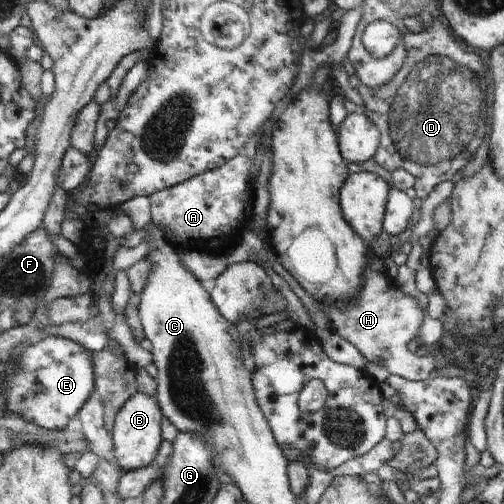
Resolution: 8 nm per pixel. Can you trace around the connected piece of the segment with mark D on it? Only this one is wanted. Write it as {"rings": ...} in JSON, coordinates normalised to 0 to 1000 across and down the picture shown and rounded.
{"rings":[[[865,24],[859,30],[863,36],[845,58],[800,71],[808,113],[774,163],[744,177],[716,167],[708,177],[720,194],[724,228],[752,256],[762,276],[740,310],[742,317],[774,343],[786,335],[808,337],[823,353],[819,373],[825,391],[835,395],[843,395],[873,361],[905,357],[913,337],[960,282],[962,266],[968,266],[968,242],[962,240],[966,147],[964,135],[956,131],[960,117],[921,99],[921,81],[901,67],[877,32]]]}

